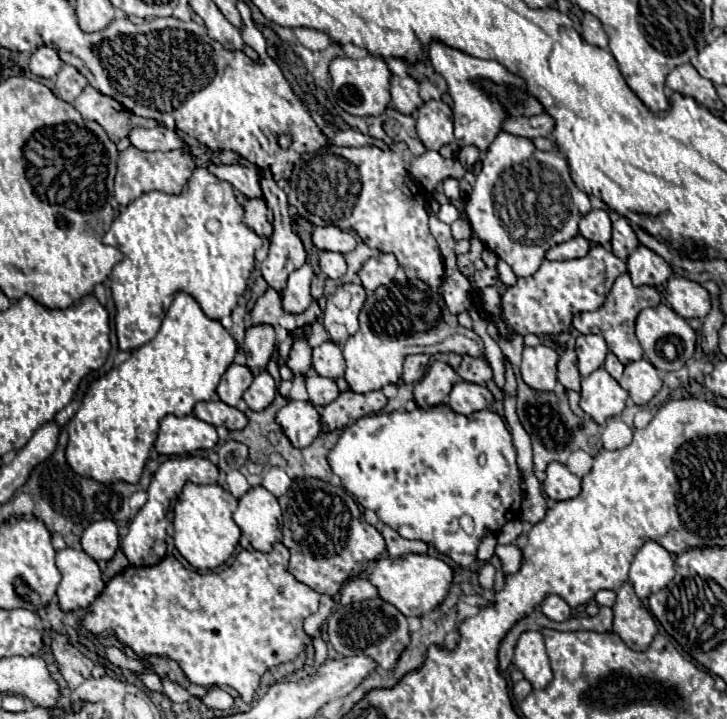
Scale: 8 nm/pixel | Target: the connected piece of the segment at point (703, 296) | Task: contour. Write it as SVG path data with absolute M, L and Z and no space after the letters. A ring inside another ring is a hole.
M672 276L666 282L666 302L682 318L704 318L710 312L710 294L692 280Z

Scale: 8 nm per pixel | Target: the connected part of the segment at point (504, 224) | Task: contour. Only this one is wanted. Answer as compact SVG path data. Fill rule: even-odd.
M500 132L488 146L482 158L482 170L464 202L464 208L474 234L488 246L488 250L502 258L516 276L534 274L540 268L546 250L574 238L578 234L578 220L592 210L588 194L576 188L570 178L568 162L560 152L542 152L528 138L508 132Z

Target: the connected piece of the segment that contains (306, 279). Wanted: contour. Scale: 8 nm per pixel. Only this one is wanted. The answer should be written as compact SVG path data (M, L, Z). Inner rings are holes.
M304 264L300 270L290 274L288 286L282 294L282 306L286 312L298 314L310 306L310 302L312 302L312 296L310 296L312 278L314 278L314 272L312 272L310 264Z

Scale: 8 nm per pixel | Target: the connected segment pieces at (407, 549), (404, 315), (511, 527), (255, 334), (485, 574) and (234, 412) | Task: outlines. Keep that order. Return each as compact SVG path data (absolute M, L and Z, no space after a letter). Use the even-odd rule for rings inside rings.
M390 526L382 528L382 536L386 540L386 550L390 554L390 558L398 558L404 554L426 554L428 546L420 540L406 540L402 538L396 530L392 530Z
M424 280L390 282L368 294L360 312L360 330L342 346L346 360L346 374L350 388L366 394L380 390L386 384L398 384L402 376L402 362L408 354L476 354L484 358L484 344L474 330L462 328L456 316L448 310L442 294L434 292Z
M520 520L508 522L508 524L500 530L500 534L498 534L498 542L500 542L500 544L510 544L510 542L512 542L514 538L518 538L522 532L524 532L524 524L522 524Z
M256 324L246 328L244 350L248 368L266 366L274 348L276 348L276 332L270 324Z
M486 563L480 570L478 574L478 582L483 587L484 590L492 589L495 580L496 569L492 564Z
M222 400L198 402L194 406L194 414L212 426L226 426L228 430L242 430L248 424L248 418L244 412L224 404Z

